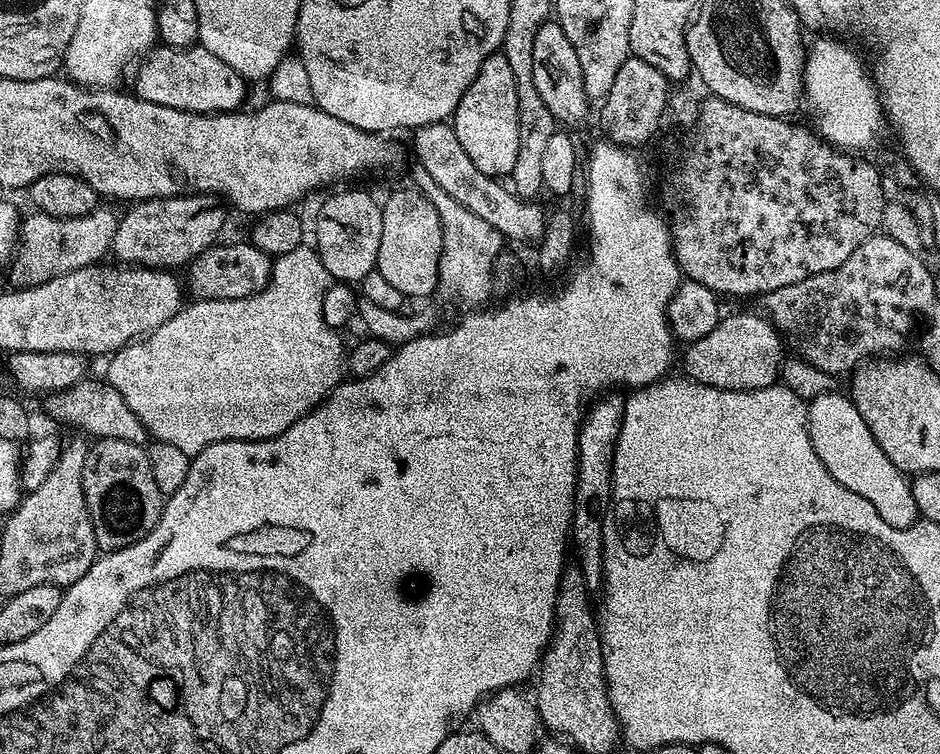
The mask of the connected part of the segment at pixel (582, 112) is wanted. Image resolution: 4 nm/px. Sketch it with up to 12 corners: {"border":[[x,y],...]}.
{"border":[[552,18],[534,34],[534,86],[561,125],[590,101],[570,38]]}

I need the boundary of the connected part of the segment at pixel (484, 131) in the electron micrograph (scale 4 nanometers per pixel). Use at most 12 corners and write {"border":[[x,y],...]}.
{"border":[[482,62],[450,123],[479,172],[511,177],[518,86]]}

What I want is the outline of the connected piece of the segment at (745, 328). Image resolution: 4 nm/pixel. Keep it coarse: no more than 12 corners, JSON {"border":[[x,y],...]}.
{"border":[[757,312],[685,347],[683,375],[731,392],[780,379],[786,348]]}

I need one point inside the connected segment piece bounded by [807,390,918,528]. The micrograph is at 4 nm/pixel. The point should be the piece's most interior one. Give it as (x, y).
(843, 442)

